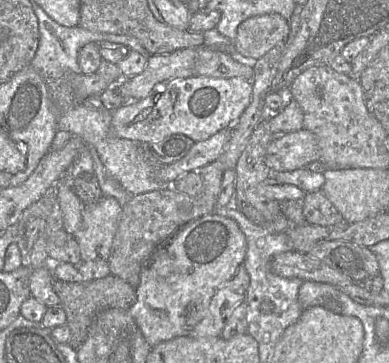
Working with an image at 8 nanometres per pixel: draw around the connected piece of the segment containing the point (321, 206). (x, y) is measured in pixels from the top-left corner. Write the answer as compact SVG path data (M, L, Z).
M323 190L306 193L302 200L302 209L308 224L333 226L346 222Z

